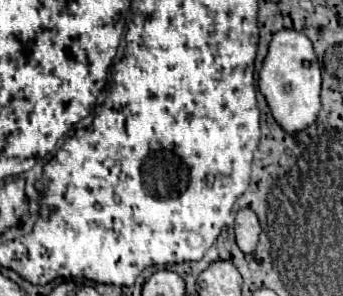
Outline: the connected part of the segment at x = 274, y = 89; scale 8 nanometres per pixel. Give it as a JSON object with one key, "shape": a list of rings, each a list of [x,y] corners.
{"shape":[[[283,29],[273,35],[269,53],[259,73],[259,91],[265,95],[275,121],[289,133],[307,129],[321,109],[319,91],[321,91],[321,69],[313,43],[305,33],[295,29]]]}

